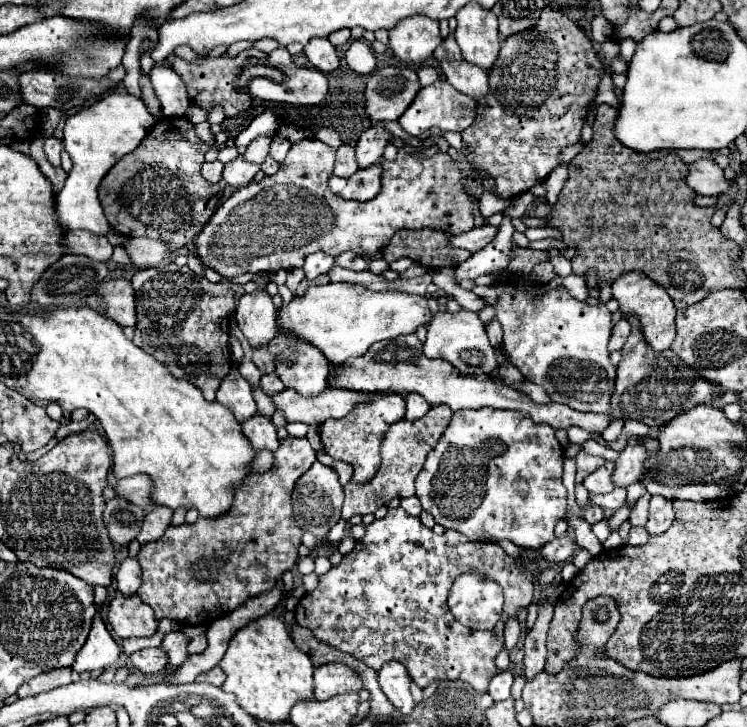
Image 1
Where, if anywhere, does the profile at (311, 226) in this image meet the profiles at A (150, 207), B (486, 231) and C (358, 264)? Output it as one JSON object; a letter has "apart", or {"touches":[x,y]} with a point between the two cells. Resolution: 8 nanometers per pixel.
{"A":{"touches":[210,218]},"B":{"touches":[464,232]},"C":{"touches":[354,252]}}

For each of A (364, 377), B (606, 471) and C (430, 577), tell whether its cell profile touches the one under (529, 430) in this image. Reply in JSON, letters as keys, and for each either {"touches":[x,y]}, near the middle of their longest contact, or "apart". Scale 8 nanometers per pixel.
{"A":{"touches":[510,409]},"B":"apart","C":{"touches":[473,541]}}

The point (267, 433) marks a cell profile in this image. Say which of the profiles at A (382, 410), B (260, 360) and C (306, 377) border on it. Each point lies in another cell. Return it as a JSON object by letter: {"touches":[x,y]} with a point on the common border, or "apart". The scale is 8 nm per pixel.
{"A":"apart","B":"apart","C":"apart"}

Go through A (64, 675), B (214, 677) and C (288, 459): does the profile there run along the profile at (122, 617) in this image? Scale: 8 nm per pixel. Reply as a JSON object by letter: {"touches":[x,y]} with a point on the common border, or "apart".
{"A":"apart","B":"apart","C":{"touches":[148,606]}}

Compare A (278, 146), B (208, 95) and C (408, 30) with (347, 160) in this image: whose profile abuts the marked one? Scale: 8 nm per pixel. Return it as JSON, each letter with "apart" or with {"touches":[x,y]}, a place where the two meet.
{"A":"apart","B":"apart","C":"apart"}

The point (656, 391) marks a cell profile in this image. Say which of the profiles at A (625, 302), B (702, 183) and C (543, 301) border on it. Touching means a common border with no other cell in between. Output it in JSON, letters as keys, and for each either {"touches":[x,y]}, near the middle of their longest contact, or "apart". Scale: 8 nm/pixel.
{"A":{"touches":[643,334]},"B":"apart","C":{"touches":[614,390]}}

